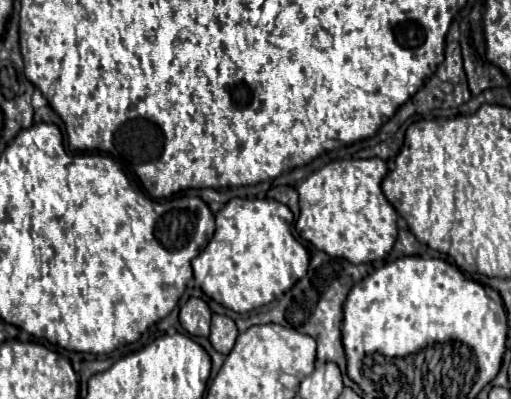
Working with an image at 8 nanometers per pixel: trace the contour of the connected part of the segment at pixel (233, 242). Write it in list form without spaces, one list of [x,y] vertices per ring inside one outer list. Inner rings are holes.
[[[232,198],[216,214],[216,232],[208,246],[192,260],[194,278],[206,296],[234,312],[250,312],[277,299],[306,274],[310,253],[292,236],[293,214],[284,204],[272,198]]]

